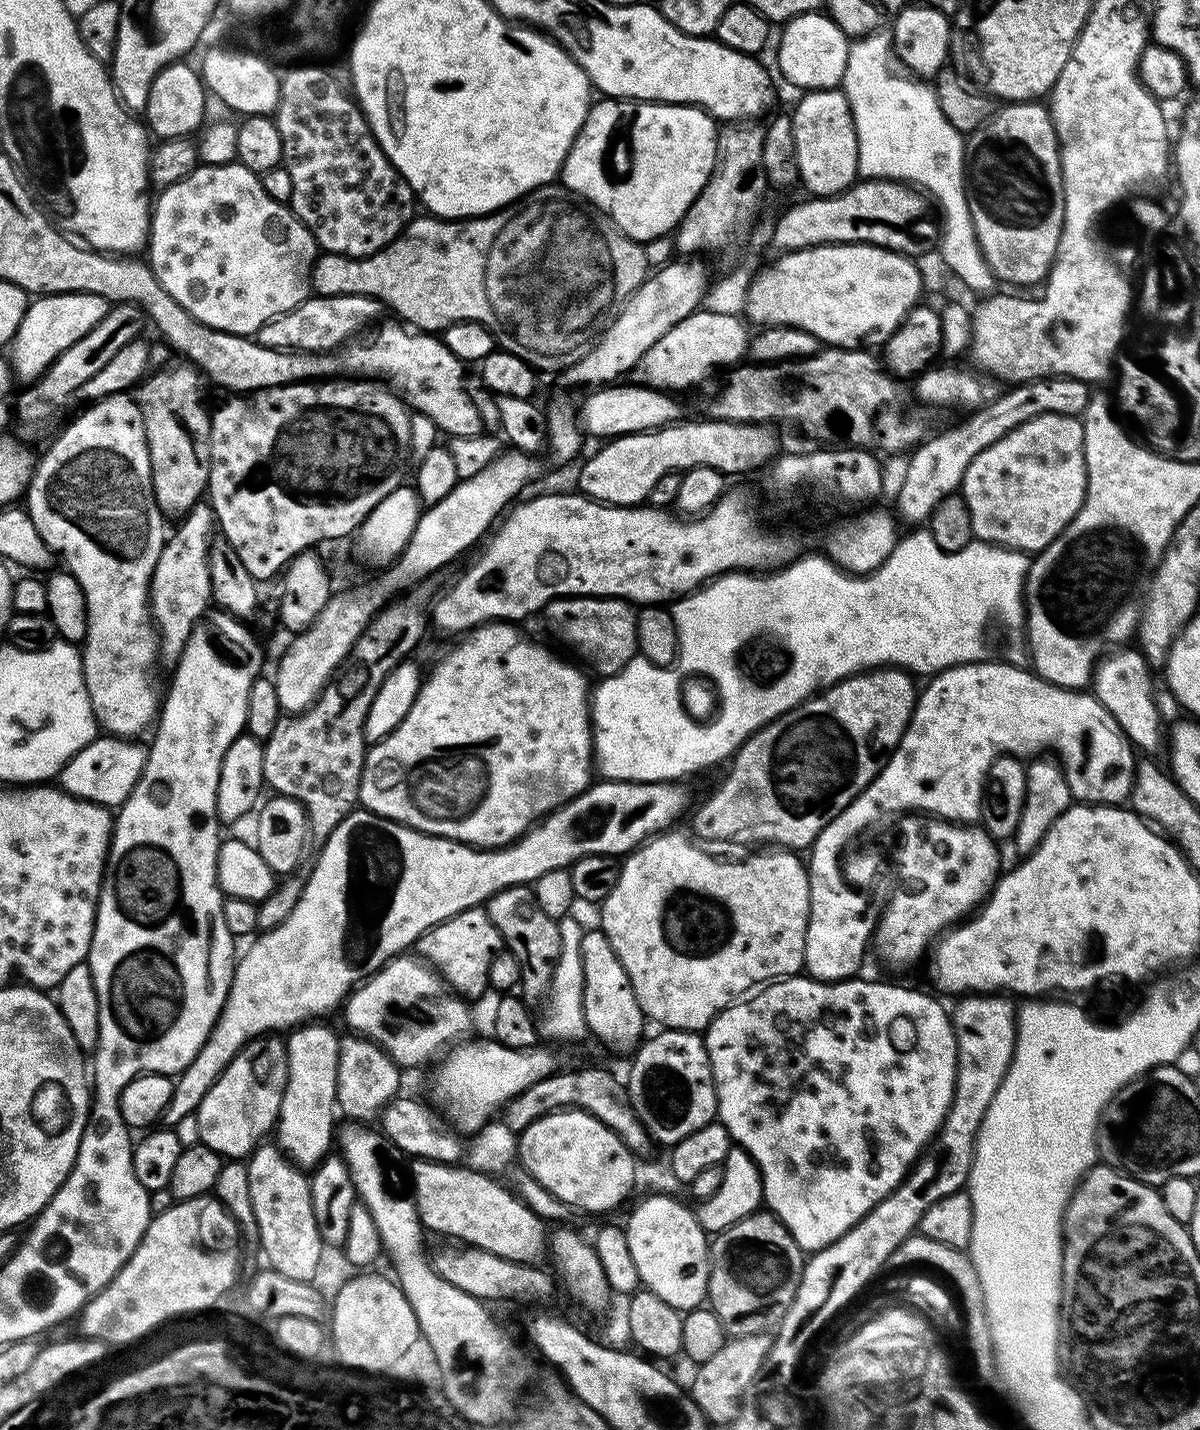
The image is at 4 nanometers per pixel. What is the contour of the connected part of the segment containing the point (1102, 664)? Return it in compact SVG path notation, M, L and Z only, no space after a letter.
M1124 646L1107 653L1097 663L1090 681L1094 695L1100 699L1102 706L1106 706L1108 713L1116 719L1121 732L1141 753L1144 751L1144 754L1156 754L1152 752L1162 748L1160 712L1156 709L1155 702L1152 701L1151 675L1153 673L1143 653L1135 647Z

